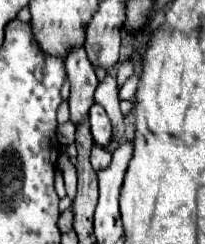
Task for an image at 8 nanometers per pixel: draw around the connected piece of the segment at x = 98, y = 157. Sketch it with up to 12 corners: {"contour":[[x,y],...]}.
{"contour":[[101,147],[91,149],[91,167],[105,169],[111,163],[111,153]]}

